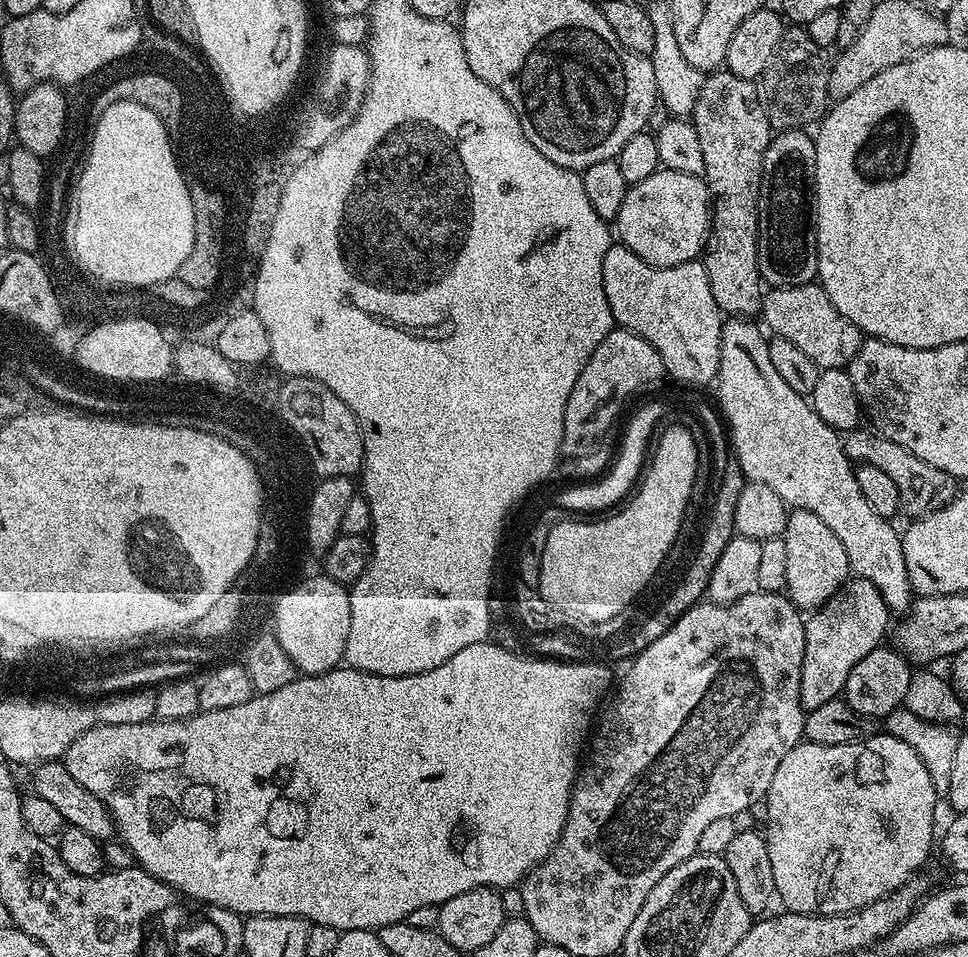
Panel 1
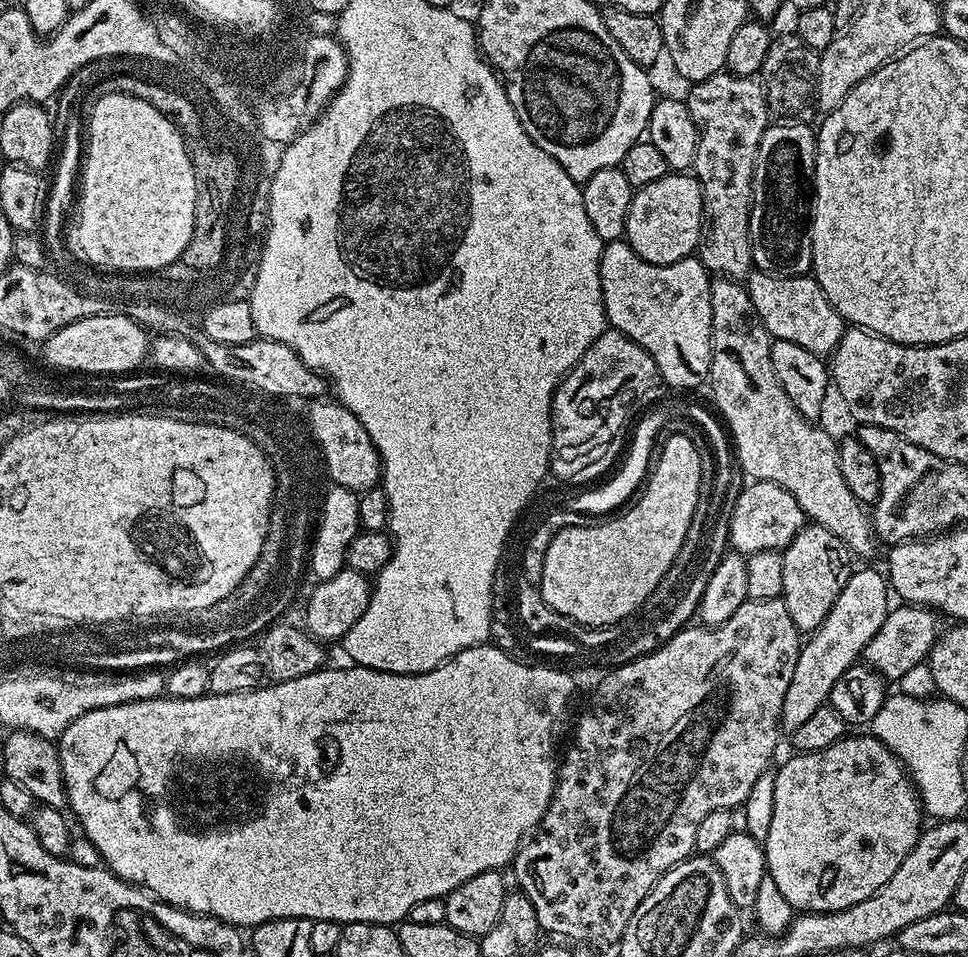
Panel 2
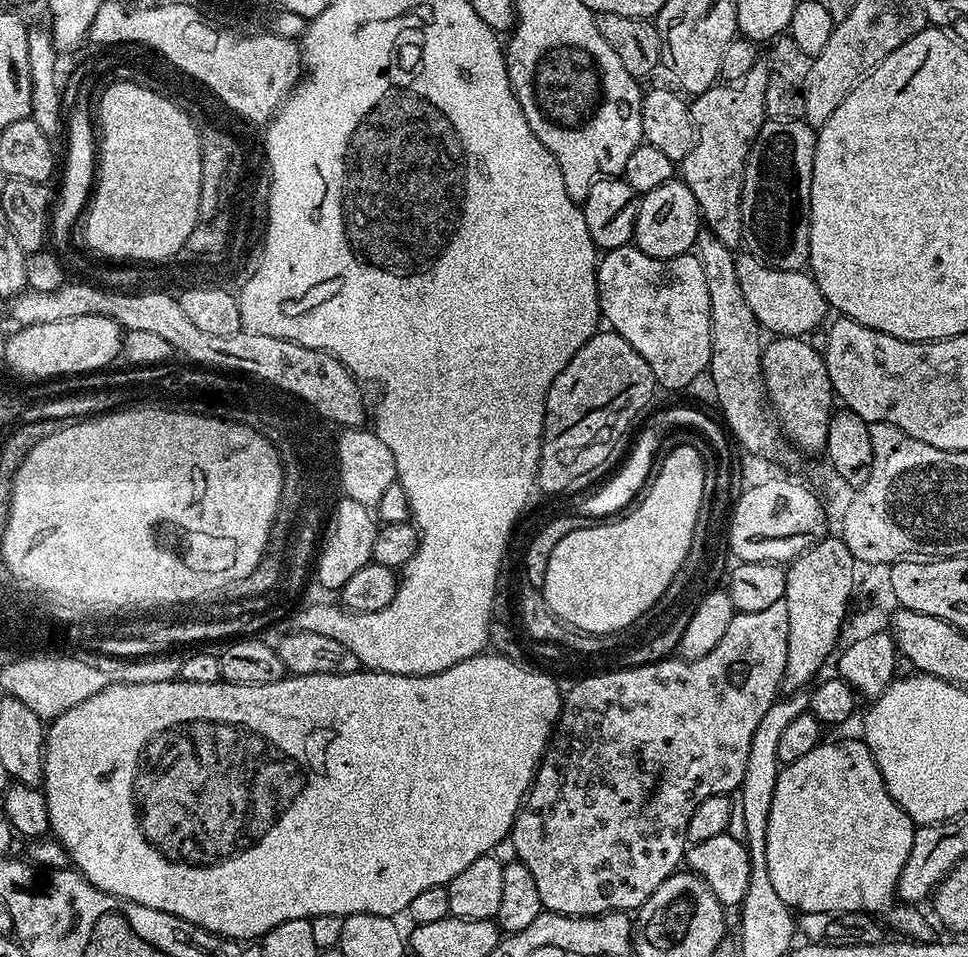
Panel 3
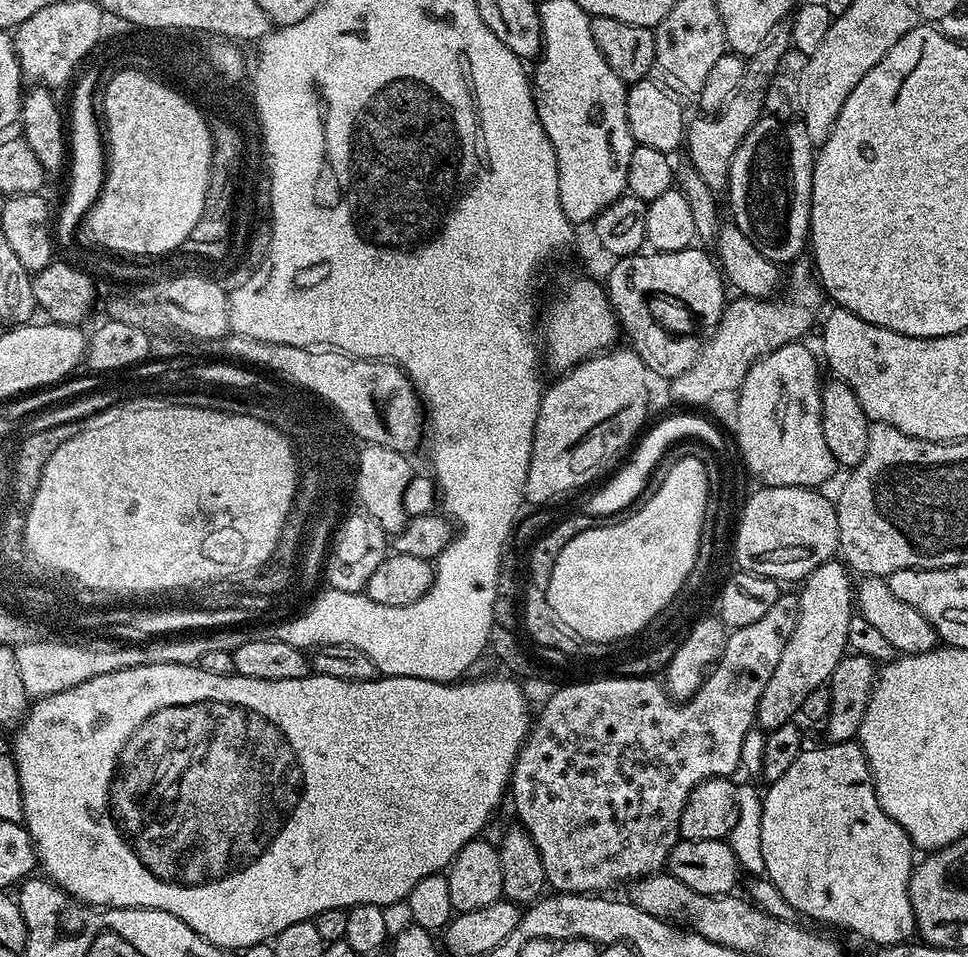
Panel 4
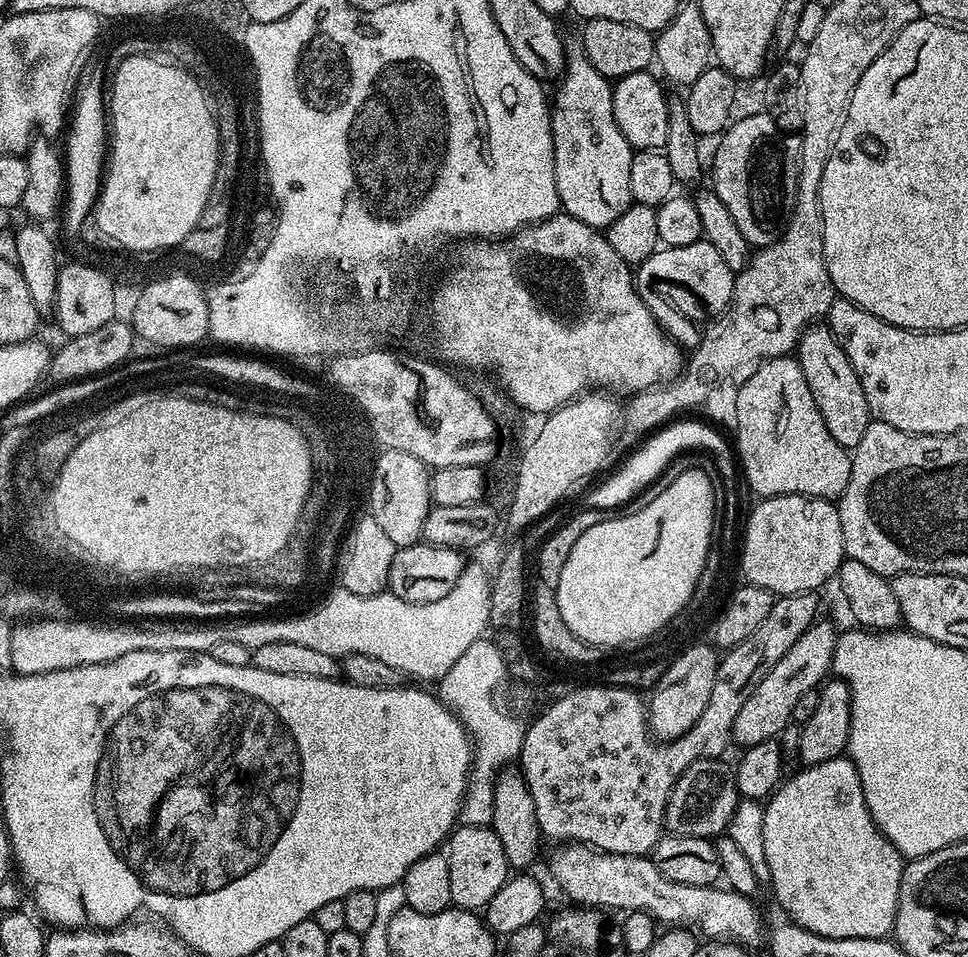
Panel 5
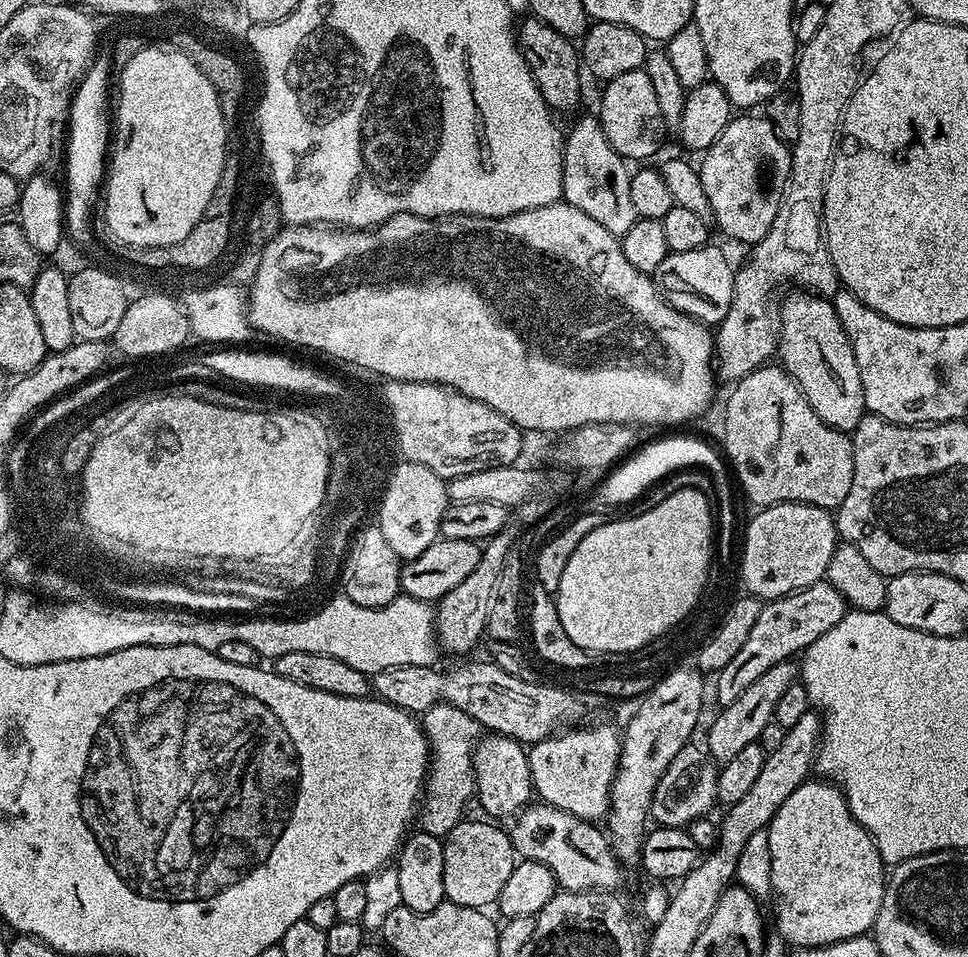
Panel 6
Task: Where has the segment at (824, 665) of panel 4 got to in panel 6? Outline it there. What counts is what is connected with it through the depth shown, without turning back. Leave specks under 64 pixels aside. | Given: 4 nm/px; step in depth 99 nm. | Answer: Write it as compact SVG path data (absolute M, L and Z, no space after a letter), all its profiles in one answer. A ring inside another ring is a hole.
M783 660L770 666L770 670L766 670L762 678L758 678L750 687L742 690L742 694L734 698L734 702L725 704L719 709L720 713L717 714L716 721L708 728L706 747L709 753L731 754L757 743L761 739L760 735L767 730L768 723L770 725L773 723L778 698L782 698L782 694L786 694L788 687L797 683L797 680L798 668L792 660Z

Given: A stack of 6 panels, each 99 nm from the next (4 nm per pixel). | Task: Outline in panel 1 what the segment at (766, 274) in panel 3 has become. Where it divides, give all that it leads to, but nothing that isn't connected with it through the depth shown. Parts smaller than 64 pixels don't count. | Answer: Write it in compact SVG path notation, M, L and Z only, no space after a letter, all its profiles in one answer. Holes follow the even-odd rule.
M816 282L765 291L762 296L763 316L763 323L772 336L781 336L786 338L786 342L794 342L794 346L804 351L810 362L814 362L821 369L847 369L862 343L860 329L842 318L838 310L834 310L834 302L830 302L826 290Z

